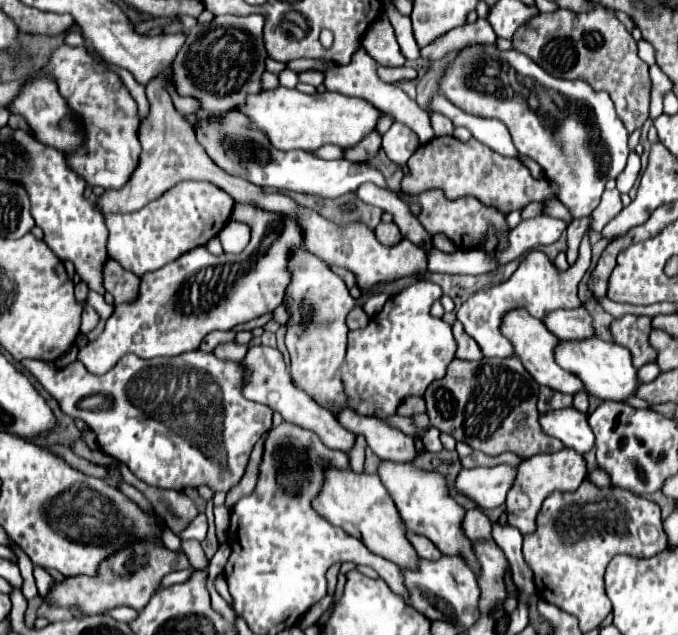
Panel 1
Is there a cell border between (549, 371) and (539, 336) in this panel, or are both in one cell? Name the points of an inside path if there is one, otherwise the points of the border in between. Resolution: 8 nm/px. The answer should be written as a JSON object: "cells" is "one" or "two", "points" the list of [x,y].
{"cells":"one","points":[[536,356]]}

